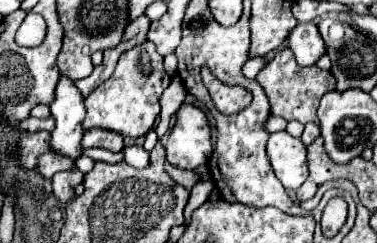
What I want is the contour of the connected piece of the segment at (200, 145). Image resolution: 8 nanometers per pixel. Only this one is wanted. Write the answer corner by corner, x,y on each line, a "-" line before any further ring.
183,102
167,138
167,160
179,168
193,170
207,164
211,152
213,142
207,114
199,106

